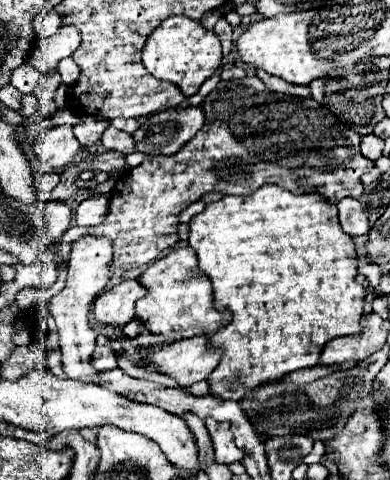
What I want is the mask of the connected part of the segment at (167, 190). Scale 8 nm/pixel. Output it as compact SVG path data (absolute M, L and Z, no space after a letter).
M245 76L241 80L219 82L215 90L211 90L203 100L205 126L195 134L193 142L187 142L177 154L145 158L139 166L131 168L123 174L115 188L111 190L111 204L105 220L99 226L71 226L57 245L63 244L61 252L67 250L77 238L83 236L105 236L113 242L113 266L121 270L131 270L141 264L157 260L167 248L177 242L177 224L179 220L169 220L169 216L177 216L191 202L199 200L205 192L221 192L221 194L253 194L261 184L277 184L295 194L317 192L331 202L339 202L345 196L359 198L363 194L361 176L373 164L365 160L359 150L361 136L343 124L333 112L325 106L317 104L313 98L297 98L275 94L265 88L265 84L257 76Z

